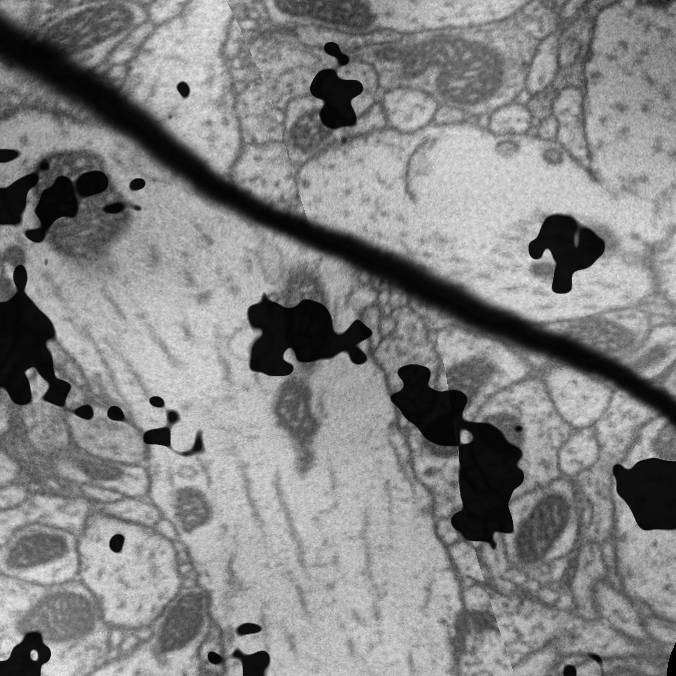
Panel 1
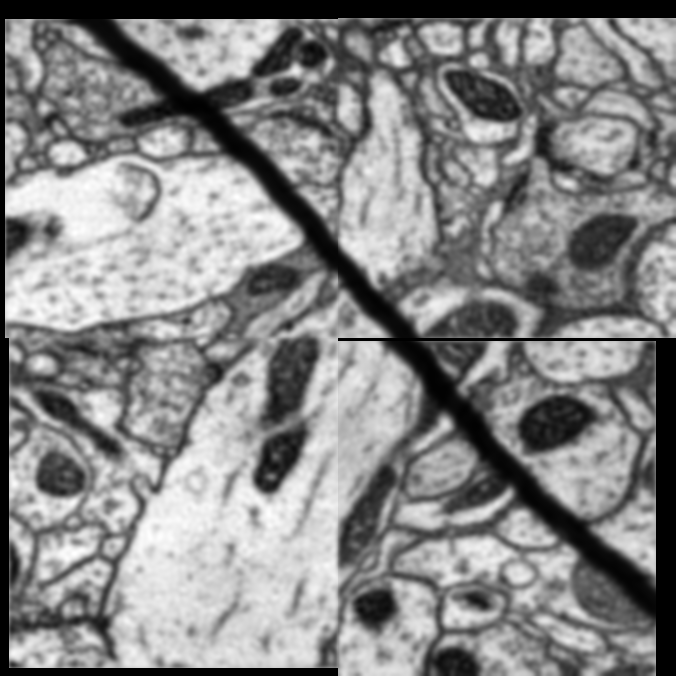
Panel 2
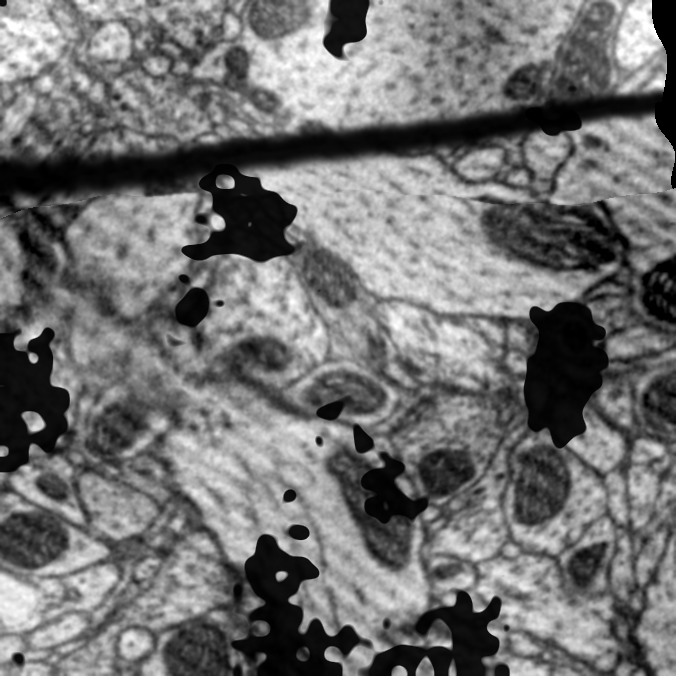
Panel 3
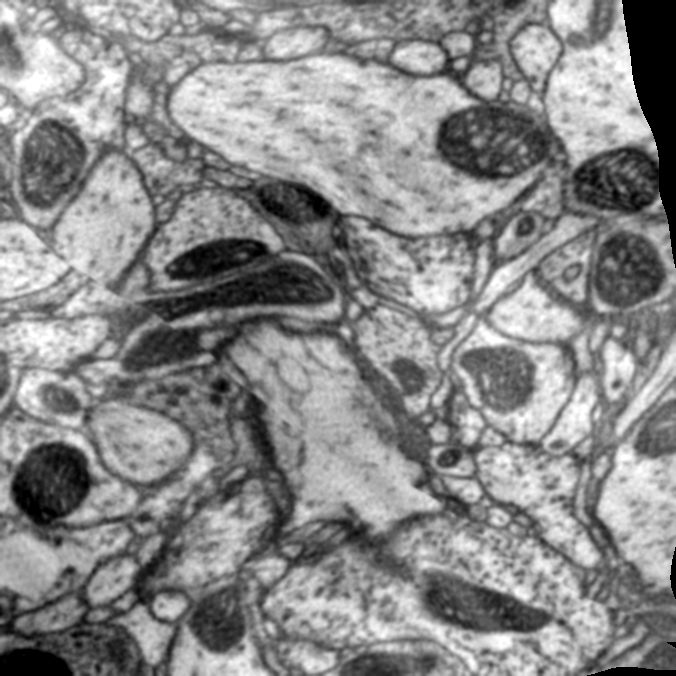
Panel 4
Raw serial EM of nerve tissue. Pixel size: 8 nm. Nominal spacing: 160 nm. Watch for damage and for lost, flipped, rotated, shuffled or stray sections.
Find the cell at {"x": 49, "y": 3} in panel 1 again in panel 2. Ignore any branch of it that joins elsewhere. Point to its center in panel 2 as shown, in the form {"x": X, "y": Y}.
{"x": 481, "y": 162}

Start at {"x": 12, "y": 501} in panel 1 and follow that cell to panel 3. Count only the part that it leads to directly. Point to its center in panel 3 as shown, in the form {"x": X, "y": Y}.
{"x": 25, "y": 539}

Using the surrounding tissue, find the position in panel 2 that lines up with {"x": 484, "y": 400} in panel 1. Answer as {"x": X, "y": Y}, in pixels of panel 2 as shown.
{"x": 72, "y": 458}

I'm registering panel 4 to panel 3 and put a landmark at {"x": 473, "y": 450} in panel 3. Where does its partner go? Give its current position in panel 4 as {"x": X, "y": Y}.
{"x": 428, "y": 358}

